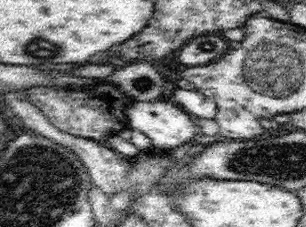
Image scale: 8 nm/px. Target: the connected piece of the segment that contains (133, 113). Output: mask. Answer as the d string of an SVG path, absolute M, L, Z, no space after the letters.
M131 101L125 110L128 127L150 138L153 147L168 150L194 138L194 122L174 102Z

